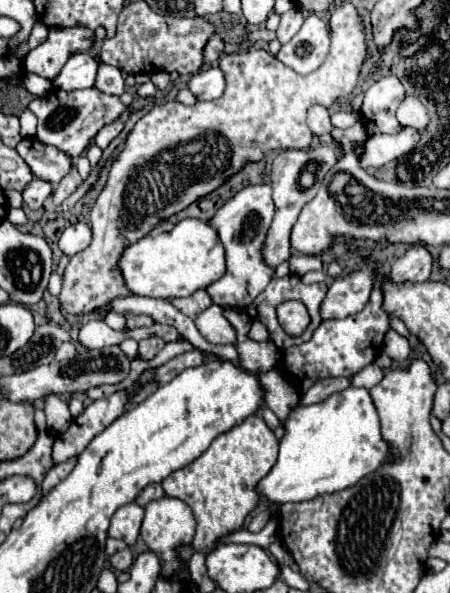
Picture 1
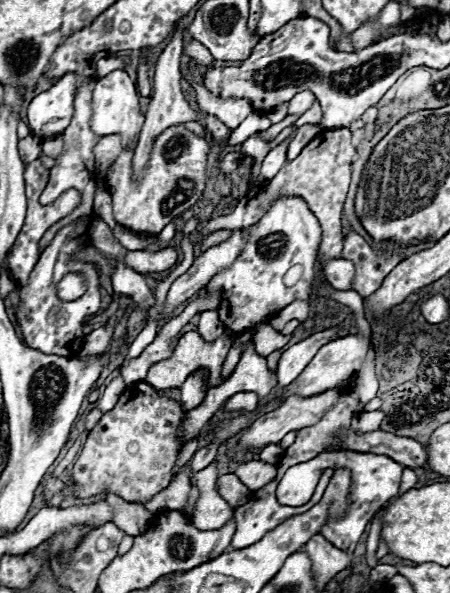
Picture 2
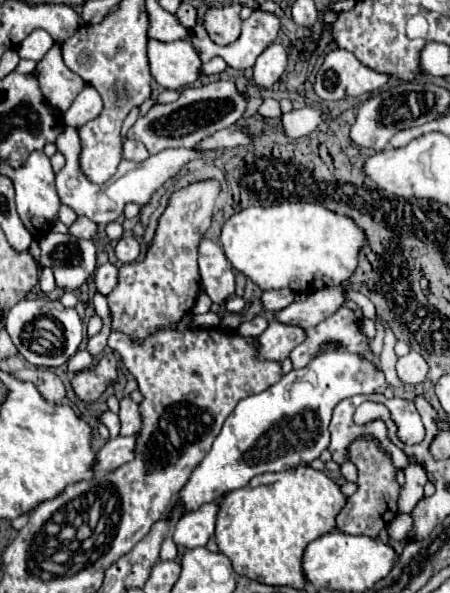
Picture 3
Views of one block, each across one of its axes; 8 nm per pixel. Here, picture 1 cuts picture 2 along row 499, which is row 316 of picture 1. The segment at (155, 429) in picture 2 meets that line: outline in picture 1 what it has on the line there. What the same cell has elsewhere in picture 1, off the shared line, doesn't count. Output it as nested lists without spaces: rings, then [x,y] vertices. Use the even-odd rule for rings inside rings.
[[[124,312],[124,318],[126,318],[126,330],[134,330],[134,328],[142,328],[142,326],[152,326],[154,324],[154,318],[138,316],[138,314],[132,314],[132,312]]]

